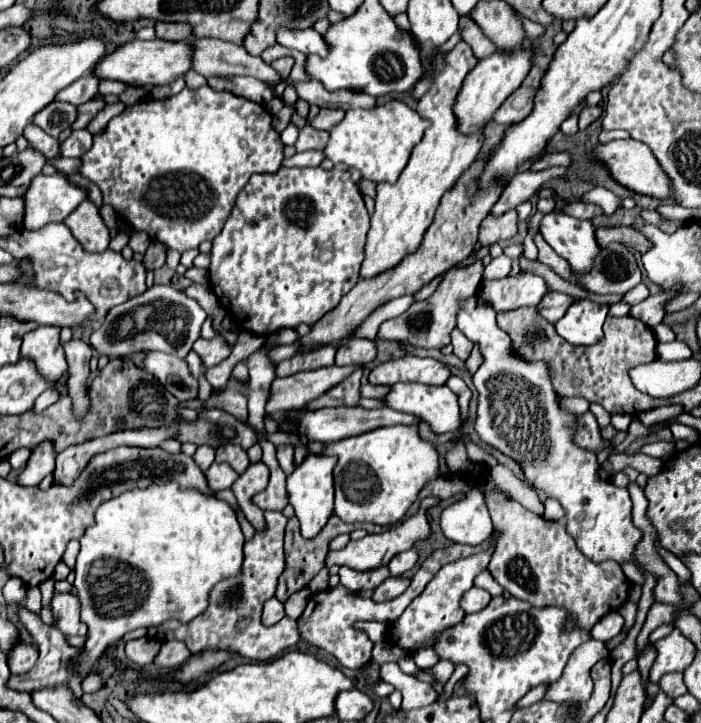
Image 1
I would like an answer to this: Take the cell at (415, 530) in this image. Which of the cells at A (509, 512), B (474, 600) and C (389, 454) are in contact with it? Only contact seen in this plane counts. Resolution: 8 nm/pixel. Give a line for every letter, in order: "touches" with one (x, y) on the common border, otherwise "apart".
A: apart
B: apart
C: touches (397, 523)

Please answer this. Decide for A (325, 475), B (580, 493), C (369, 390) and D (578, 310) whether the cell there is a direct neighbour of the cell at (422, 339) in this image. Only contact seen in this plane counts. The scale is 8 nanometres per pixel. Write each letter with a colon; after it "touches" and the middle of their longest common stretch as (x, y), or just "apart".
A: apart
B: touches (458, 311)
C: apart
D: apart

